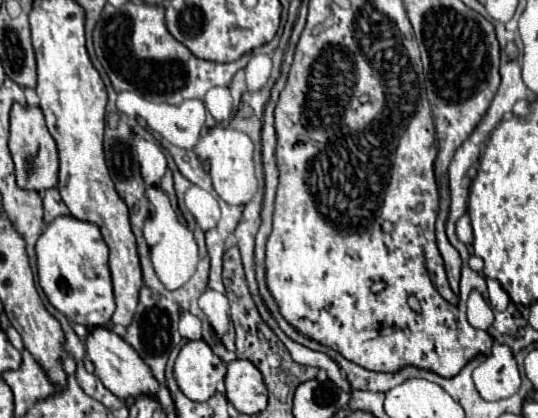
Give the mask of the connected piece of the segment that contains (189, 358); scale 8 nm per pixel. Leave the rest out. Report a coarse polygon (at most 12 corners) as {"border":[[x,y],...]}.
{"border":[[189,341],[175,381],[191,401],[207,401],[225,365],[205,341]]}

